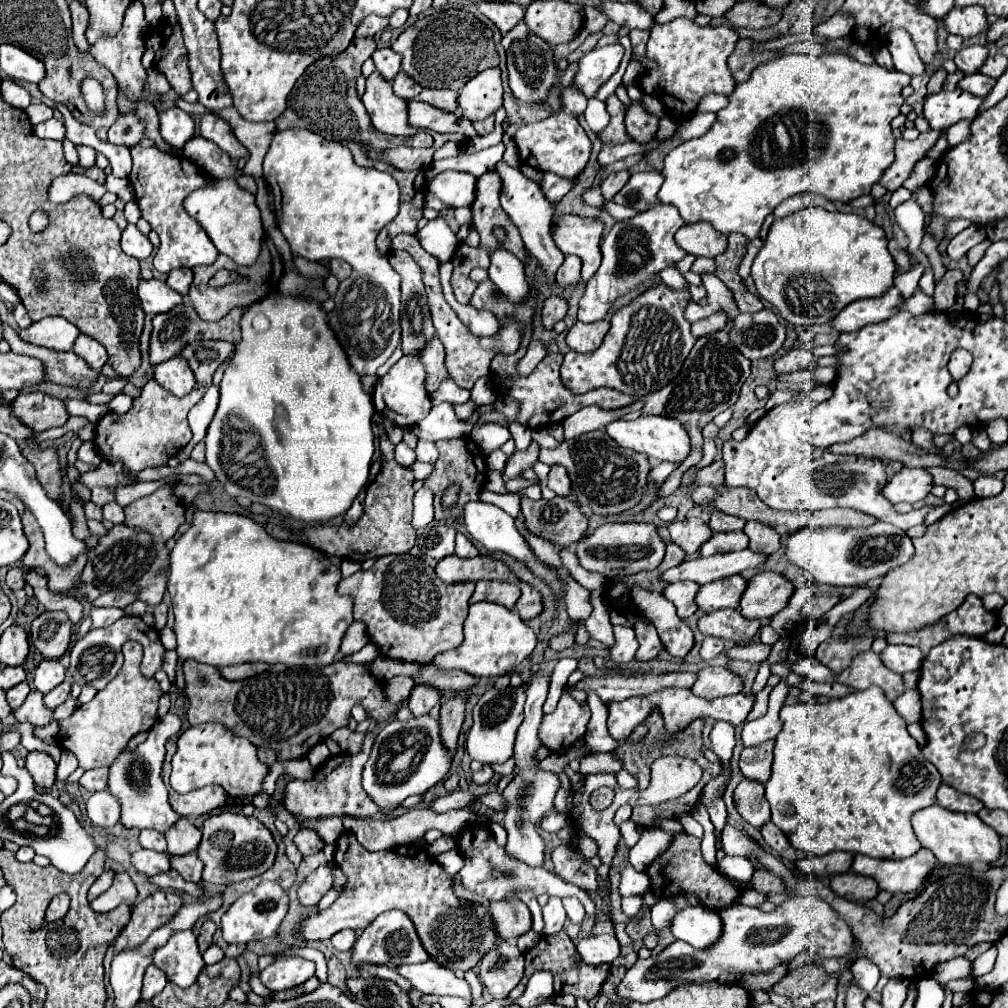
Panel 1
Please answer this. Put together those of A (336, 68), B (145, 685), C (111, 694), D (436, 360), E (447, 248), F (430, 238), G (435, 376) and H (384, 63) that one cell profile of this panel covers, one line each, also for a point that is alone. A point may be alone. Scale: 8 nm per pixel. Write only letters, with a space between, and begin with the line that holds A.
A
B C
D G
E F
H

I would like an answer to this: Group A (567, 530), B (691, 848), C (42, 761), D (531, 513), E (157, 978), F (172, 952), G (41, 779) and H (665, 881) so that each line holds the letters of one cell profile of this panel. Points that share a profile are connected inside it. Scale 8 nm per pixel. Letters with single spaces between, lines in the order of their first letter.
A D
B H
C G
E
F

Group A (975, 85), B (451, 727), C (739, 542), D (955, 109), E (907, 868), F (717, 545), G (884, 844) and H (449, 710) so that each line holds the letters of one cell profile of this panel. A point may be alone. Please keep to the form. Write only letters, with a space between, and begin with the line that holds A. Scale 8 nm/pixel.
A
B H
C F
D
E
G

